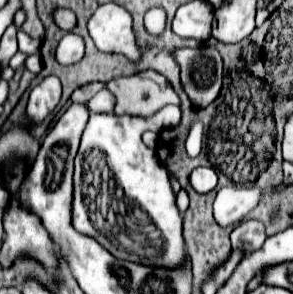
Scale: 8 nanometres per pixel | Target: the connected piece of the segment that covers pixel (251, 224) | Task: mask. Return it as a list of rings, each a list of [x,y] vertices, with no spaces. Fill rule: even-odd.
[[[242,221],[232,233],[230,233],[230,239],[232,239],[232,247],[240,247],[240,251],[244,251],[244,255],[256,251],[262,247],[264,239],[266,239],[266,233],[264,233],[264,225],[260,221]]]

